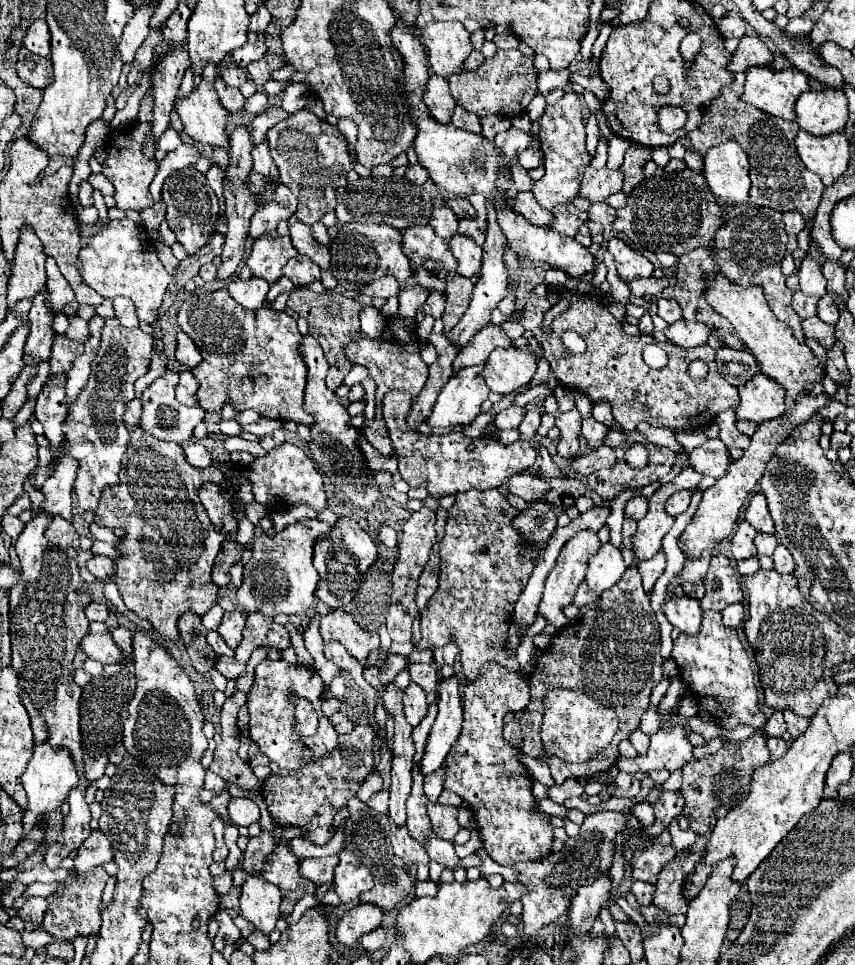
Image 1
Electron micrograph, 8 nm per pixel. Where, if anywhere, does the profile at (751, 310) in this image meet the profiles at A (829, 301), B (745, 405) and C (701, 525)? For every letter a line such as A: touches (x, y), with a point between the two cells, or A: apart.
A: apart
B: touches (778, 385)
C: touches (800, 396)

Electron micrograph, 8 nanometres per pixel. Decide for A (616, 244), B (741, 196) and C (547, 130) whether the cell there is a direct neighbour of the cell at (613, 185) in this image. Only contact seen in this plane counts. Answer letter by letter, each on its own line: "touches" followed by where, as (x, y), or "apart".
A: apart
B: apart
C: touches (581, 179)

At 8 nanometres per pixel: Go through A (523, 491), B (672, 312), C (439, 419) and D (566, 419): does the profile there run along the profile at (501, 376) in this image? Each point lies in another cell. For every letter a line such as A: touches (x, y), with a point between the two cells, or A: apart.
A: apart
B: apart
C: touches (484, 380)
D: apart

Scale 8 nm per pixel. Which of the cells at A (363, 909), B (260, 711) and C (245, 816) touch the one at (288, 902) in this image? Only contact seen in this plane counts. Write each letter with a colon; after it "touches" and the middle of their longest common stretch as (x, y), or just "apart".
A: apart
B: apart
C: apart

